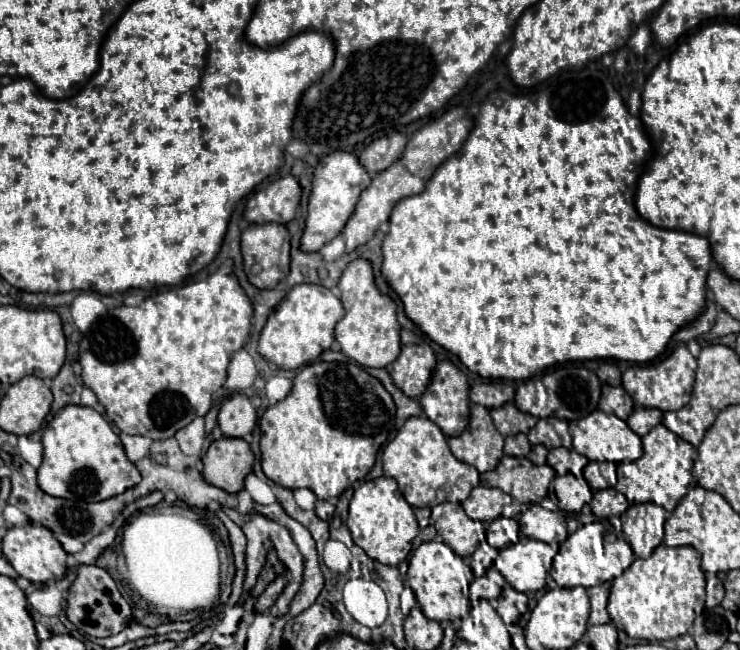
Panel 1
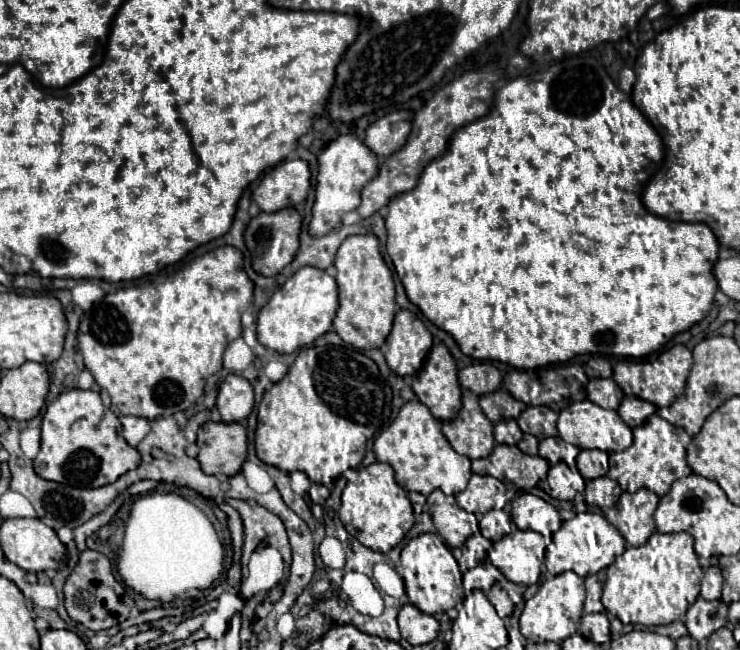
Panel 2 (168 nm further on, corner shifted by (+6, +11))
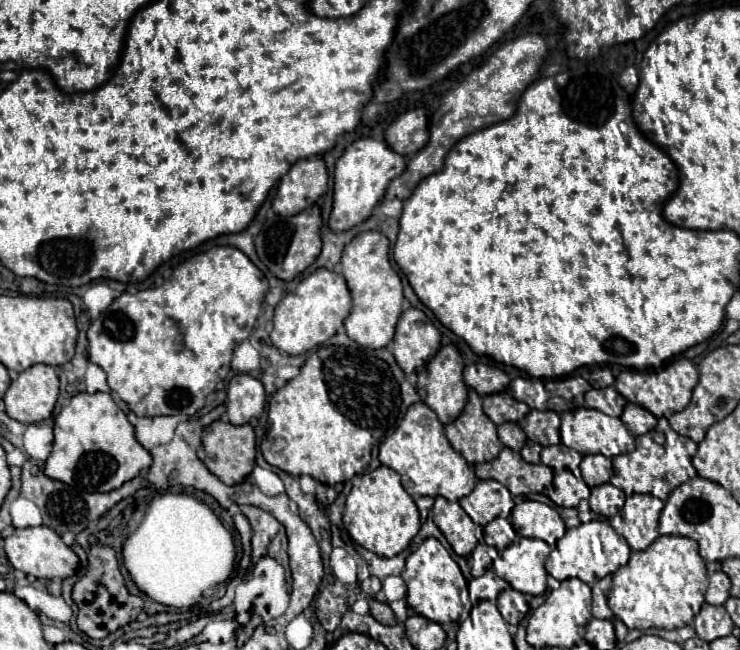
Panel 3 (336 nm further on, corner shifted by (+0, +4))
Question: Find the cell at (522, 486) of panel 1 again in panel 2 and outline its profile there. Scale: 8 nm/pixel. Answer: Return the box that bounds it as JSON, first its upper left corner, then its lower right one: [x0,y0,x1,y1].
[473,444,549,492]

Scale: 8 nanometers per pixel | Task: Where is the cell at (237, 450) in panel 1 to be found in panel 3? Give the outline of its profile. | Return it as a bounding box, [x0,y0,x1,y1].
[203,421,257,485]

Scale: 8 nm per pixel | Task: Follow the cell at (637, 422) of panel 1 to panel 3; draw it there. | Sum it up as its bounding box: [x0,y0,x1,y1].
[621,403,657,437]

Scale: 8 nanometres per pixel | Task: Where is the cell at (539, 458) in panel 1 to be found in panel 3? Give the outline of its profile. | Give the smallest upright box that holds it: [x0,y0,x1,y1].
[521,441,541,463]

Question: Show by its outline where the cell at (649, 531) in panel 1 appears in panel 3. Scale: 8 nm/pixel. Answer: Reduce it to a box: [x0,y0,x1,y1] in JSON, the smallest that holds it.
[621,495,663,551]

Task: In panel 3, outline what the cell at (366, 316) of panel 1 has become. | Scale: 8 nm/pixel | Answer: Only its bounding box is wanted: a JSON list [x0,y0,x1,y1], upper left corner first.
[341,231,403,349]

